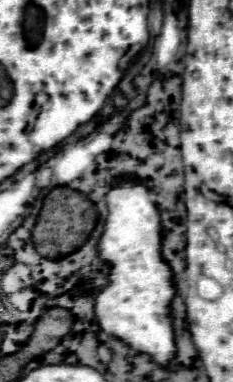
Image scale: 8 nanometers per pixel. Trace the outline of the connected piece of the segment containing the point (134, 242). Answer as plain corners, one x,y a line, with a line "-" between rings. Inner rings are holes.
135,180
121,182
119,188
111,188
107,194
107,206
109,216
105,224
105,232
99,242
99,258
111,264
109,280
111,284
103,288
95,298
95,314
99,318
99,326
131,344
135,350
151,354
159,364
169,364
175,356
175,342
173,342
173,328
169,318
169,302
173,298
173,282
169,278
169,266
161,262
161,224
159,224
159,212
155,202
151,200
151,192
141,186

